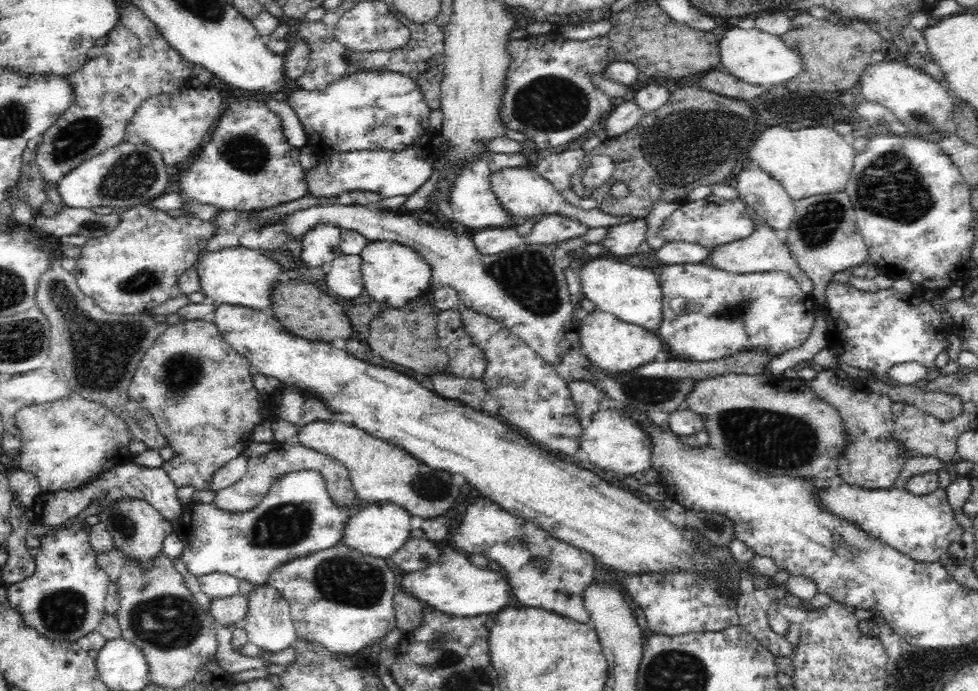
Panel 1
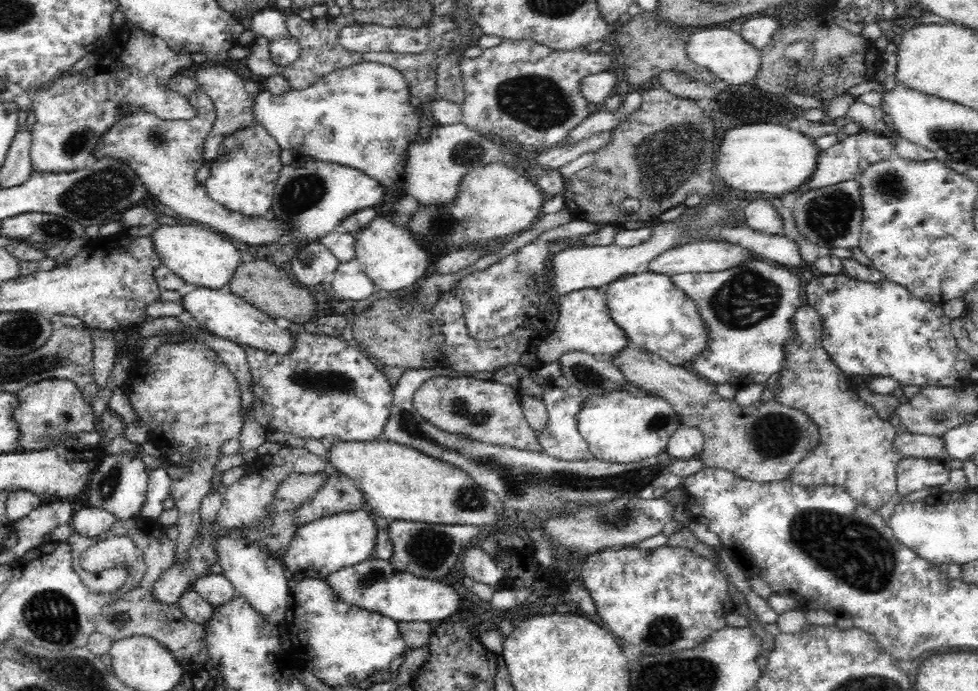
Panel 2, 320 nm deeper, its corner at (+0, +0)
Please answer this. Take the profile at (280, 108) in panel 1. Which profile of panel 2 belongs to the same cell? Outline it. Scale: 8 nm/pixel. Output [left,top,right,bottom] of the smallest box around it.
[196,64,263,164]

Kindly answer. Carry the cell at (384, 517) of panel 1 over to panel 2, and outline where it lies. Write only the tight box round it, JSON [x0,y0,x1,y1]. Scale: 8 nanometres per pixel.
[279,510,379,578]

